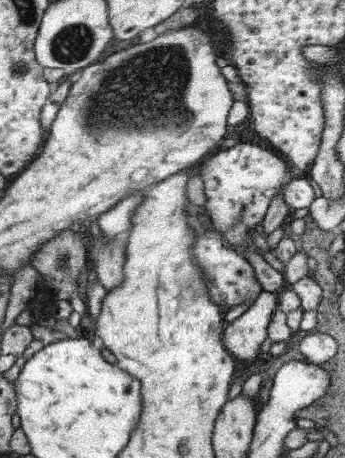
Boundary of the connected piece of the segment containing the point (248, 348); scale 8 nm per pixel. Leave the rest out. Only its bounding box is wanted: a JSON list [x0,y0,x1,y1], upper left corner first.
[222,291,276,362]

